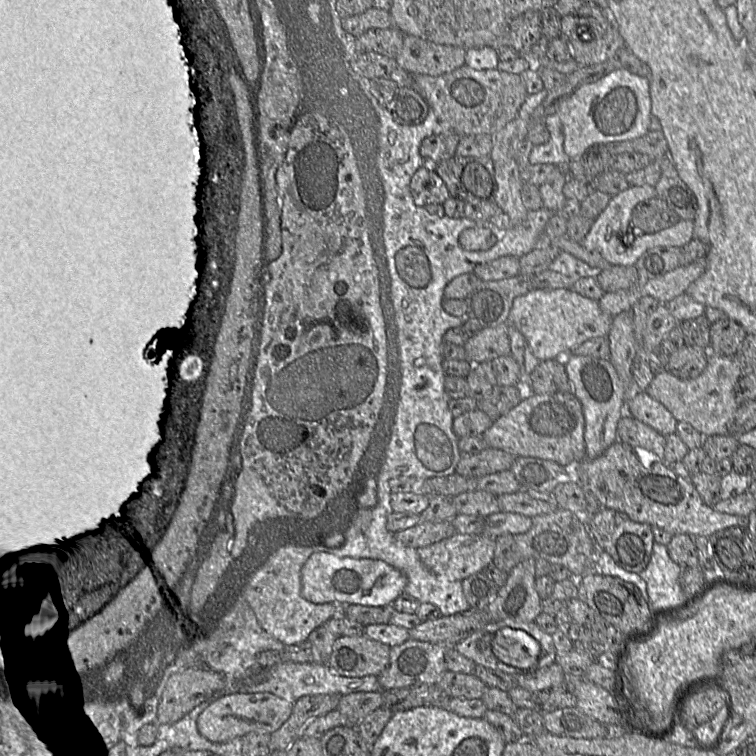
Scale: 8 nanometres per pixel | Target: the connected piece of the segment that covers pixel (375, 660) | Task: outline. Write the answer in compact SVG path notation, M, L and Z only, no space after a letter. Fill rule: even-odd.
M365 635L338 636L327 665L346 677L378 677L389 665L390 648Z

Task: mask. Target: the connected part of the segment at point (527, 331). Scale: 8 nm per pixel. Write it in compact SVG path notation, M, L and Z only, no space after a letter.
M532 289L514 299L508 323L525 337L533 355L541 362L563 359L585 341L606 337L612 318L601 310L598 301L581 296L572 289Z

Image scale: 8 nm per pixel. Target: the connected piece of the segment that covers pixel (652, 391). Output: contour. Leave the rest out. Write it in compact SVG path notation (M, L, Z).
M711 354L704 371L694 379L679 379L663 370L645 392L660 402L678 422L691 425L704 437L734 434L734 416L739 407L735 385L743 371L735 357Z

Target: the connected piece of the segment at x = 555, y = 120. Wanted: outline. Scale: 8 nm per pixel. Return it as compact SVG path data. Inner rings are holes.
M558 114L547 116L545 124L549 130L550 139L543 145L534 145L529 156L529 164L552 164L566 167L571 159L564 151L564 134Z

